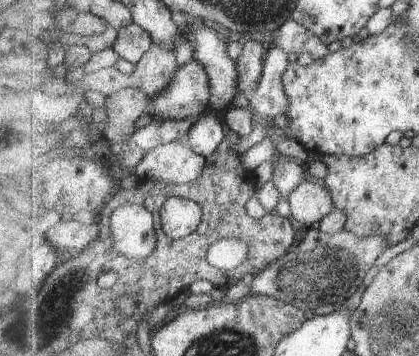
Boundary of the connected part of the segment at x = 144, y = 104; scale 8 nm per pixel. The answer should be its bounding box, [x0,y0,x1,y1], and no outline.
[105,88,152,142]

